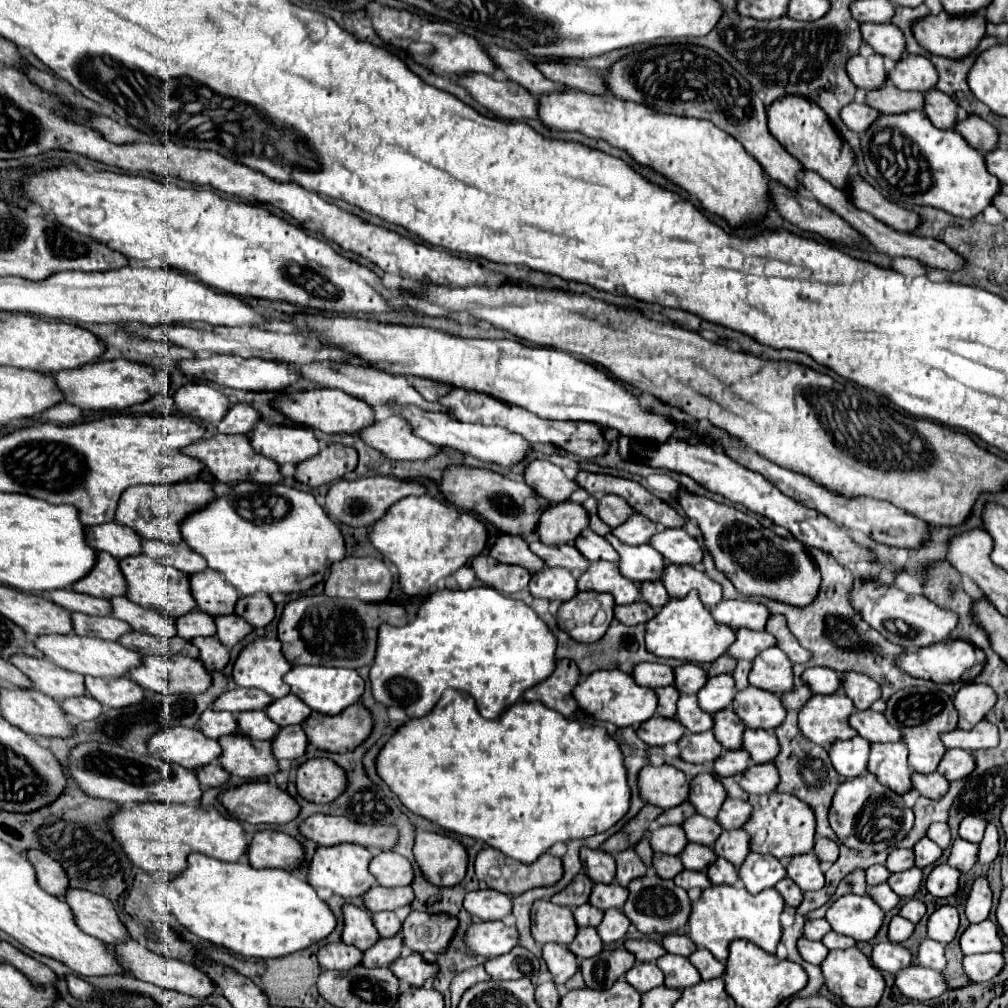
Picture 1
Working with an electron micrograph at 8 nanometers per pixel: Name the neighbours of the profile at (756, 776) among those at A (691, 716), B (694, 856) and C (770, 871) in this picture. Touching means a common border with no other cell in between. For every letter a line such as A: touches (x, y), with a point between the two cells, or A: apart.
A: apart
B: apart
C: apart

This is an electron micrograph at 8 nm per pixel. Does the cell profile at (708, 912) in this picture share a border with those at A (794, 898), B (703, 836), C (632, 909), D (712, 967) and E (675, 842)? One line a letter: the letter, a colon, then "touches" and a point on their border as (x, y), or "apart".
A: touches (780, 895)
B: apart
C: touches (689, 912)
D: touches (712, 954)
E: apart

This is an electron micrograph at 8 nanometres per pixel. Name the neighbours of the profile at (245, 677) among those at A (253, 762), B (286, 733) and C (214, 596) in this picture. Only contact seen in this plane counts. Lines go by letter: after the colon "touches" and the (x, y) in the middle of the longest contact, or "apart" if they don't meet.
A: apart
B: apart
C: apart

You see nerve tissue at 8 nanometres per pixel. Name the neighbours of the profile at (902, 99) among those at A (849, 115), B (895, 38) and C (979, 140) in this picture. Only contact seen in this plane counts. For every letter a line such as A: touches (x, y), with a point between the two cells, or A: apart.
A: touches (873, 107)
B: apart
C: apart

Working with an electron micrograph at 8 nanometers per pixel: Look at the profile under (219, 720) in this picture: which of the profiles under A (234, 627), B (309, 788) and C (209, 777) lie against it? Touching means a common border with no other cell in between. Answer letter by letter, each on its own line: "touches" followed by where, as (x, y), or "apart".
A: apart
B: apart
C: apart

